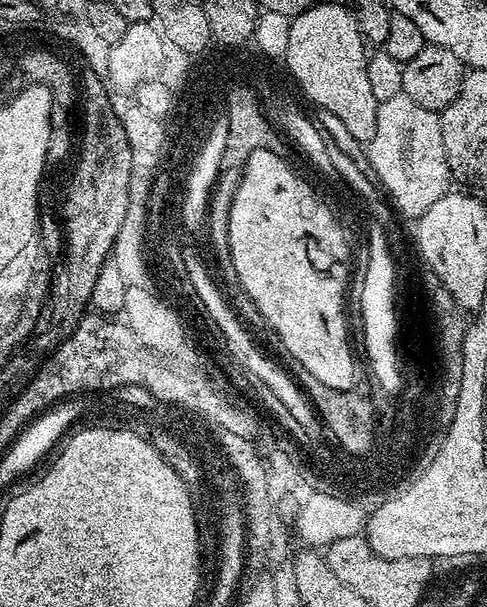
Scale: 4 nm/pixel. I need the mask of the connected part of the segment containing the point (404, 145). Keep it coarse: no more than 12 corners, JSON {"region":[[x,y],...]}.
{"region":[[379,102],[367,166],[419,219],[450,192],[439,114]]}

